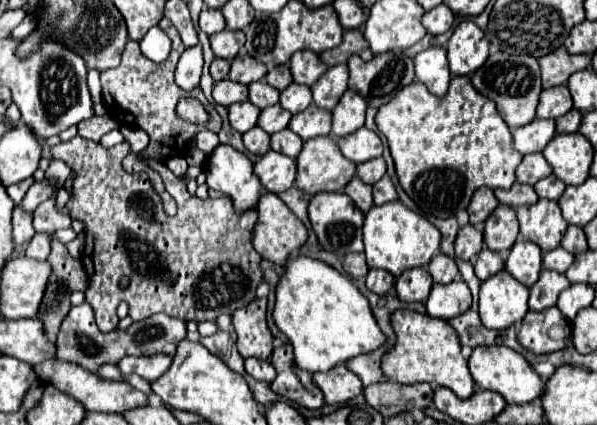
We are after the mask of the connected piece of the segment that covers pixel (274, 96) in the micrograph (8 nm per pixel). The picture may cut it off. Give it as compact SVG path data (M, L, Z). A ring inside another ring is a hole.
M260 80L260 82L252 82L250 86L250 102L254 106L258 106L260 110L262 108L268 108L272 104L278 104L278 98L280 98L280 92L270 86L266 80Z

